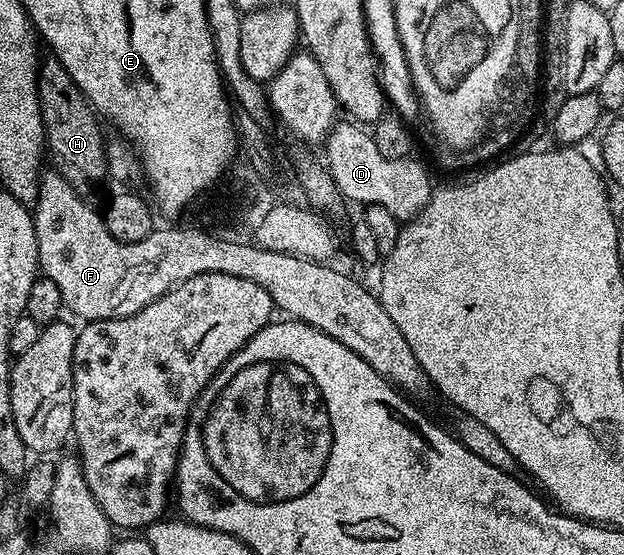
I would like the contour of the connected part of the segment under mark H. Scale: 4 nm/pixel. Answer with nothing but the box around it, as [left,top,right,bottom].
[38,57,108,193]

